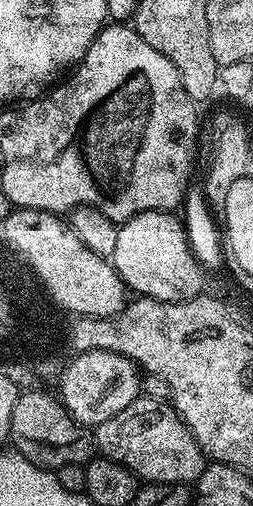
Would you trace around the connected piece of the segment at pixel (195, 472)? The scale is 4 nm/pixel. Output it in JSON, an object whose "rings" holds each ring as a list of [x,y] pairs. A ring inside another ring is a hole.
{"rings":[[[144,395],[123,407],[119,415],[107,419],[107,423],[96,426],[95,445],[100,456],[110,457],[115,463],[127,467],[145,483],[195,483],[207,464],[206,455],[199,447],[195,435],[172,404]]]}

